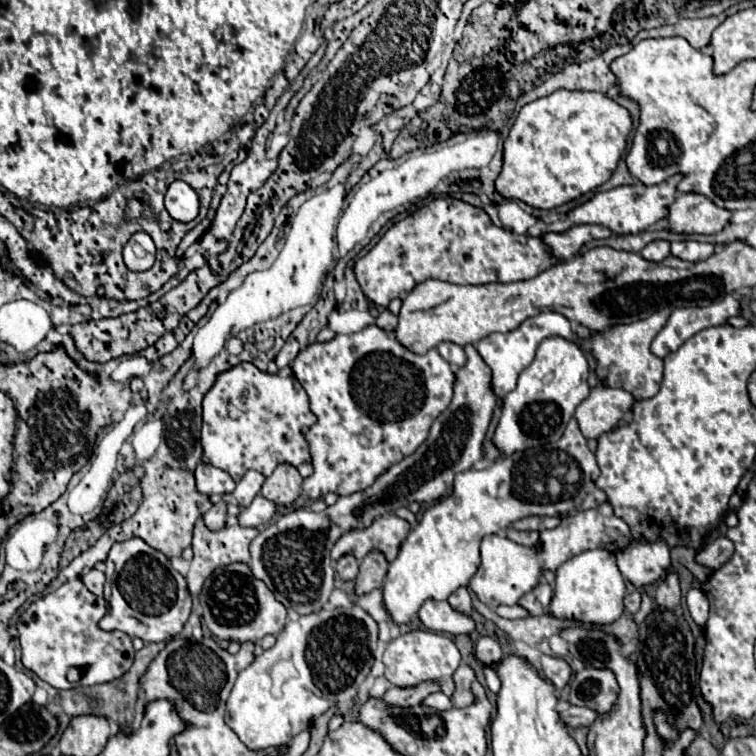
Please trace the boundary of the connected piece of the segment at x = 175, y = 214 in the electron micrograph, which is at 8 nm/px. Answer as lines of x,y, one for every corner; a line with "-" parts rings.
173,181
165,193
165,209
175,221
189,223
199,213
199,197
185,181

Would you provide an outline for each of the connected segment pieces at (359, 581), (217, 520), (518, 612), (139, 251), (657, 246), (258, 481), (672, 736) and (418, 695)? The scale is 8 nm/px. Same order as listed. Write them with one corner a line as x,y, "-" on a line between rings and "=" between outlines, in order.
377,551
367,555
367,559
363,559
359,565
359,575
355,579
355,593
361,597
375,589
381,589
383,579
387,575
387,567
389,563
=
215,503
205,515
203,515
203,523
211,529
211,531
219,531
225,527
225,517
227,517
227,511
225,511
225,503
=
501,605
495,609
495,613
499,617
505,617
505,619
519,619
519,617
527,617
527,611
523,611
523,607
519,605
513,605
513,607
507,607
507,605
=
135,233
123,247
123,259
131,271
147,271
155,263
155,243
147,233
=
655,241
655,243
649,243
643,251
641,251
641,257
647,259
647,261
663,261
667,259
671,253
669,253
669,243
667,241
=
247,471
243,475
243,479
237,483
237,487
233,491
233,495
235,495
241,509
247,507
255,499
255,495
261,491
263,481
265,481
265,477
261,473
257,473
257,471
=
655,713
655,725
657,725
659,735
661,735
665,741
675,741
675,739
677,739
677,731
667,723
667,719
663,719
663,715
=
391,687
383,695
383,701
387,703
387,707
415,707
433,691
439,691
439,687
409,687
409,689

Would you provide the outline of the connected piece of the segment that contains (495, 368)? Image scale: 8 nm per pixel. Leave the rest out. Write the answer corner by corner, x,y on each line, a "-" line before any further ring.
545,311
545,313
539,313
531,319
527,319
521,327
517,327
515,331
509,331
509,333
491,333
489,337
481,339
477,343
477,351
479,355
483,357
483,361
489,365
491,369
491,389
493,393
503,399
507,393
511,393
517,385
517,377
521,375
523,369
527,369
531,363
533,363
533,357
535,357
535,349
537,345
545,339
545,337
553,337
553,335
561,335
565,339
575,339
575,333
571,331
569,327
569,321
561,315
561,313
555,313
555,311

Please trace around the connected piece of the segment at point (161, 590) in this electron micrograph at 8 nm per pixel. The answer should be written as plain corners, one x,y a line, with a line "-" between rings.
133,537
129,541
115,543
105,561
105,577
111,585
111,597
107,615
99,621
103,631
123,631
129,637
139,637
145,643
167,641
183,631
191,613
191,595
185,579
173,569
169,559
149,547
143,539

